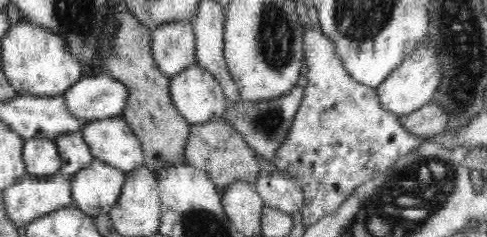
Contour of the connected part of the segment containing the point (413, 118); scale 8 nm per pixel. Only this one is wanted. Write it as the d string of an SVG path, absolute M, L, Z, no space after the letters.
M427 102L415 112L409 112L399 117L399 122L405 130L419 138L433 138L437 134L446 131L447 115L436 102Z

